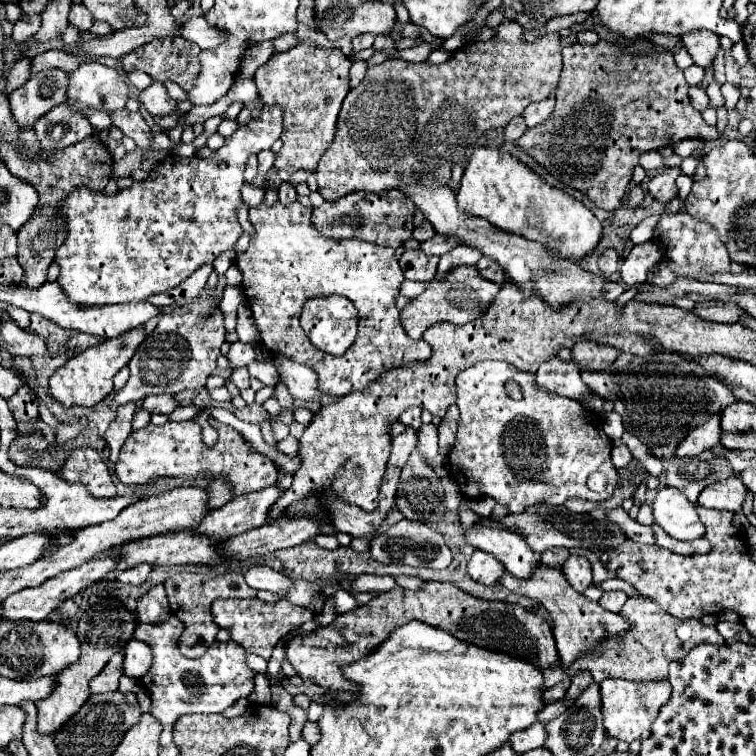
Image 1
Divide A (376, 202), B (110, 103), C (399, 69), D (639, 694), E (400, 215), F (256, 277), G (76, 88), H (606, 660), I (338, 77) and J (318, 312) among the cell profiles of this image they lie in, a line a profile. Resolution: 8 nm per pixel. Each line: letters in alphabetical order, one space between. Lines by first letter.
A E
B G
C
D
F
H
I
J

